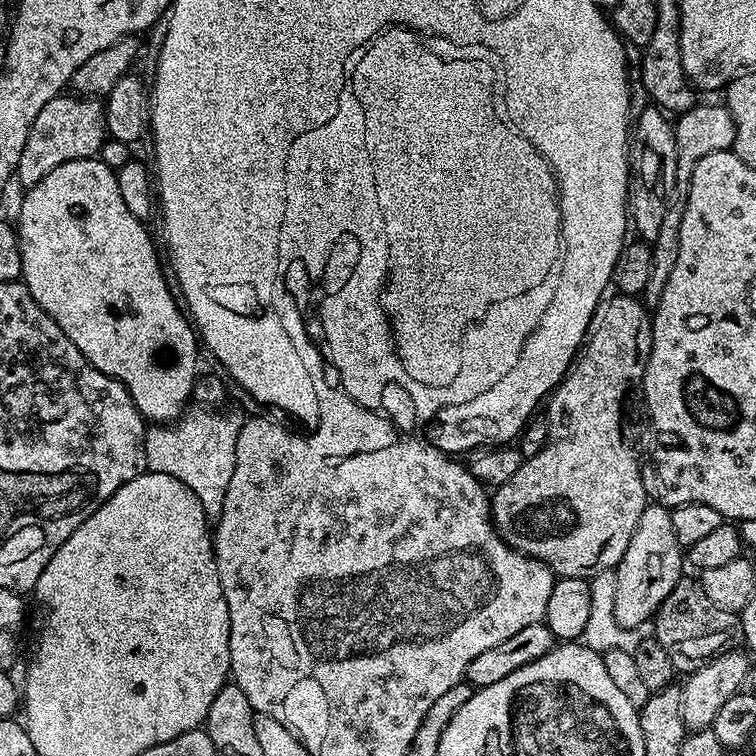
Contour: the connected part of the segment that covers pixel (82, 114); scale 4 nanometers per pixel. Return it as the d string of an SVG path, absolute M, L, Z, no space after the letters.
M79 94L58 95L46 102L42 110L38 110L38 118L34 118L34 126L30 126L26 146L22 146L22 154L18 158L15 179L20 179L25 189L30 189L42 178L46 178L54 166L95 157L107 136L104 105L99 99Z

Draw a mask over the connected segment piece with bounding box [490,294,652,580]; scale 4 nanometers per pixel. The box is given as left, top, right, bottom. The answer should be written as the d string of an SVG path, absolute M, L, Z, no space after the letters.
M612 294L600 301L600 305L594 310L594 318L590 318L588 333L584 336L584 343L576 357L572 361L571 368L563 380L552 389L546 400L546 415L548 417L548 441L538 454L527 457L524 464L510 478L510 482L500 485L491 493L492 523L496 531L511 548L516 548L526 556L533 556L536 560L543 560L557 577L578 578L588 580L599 572L611 573L616 563L626 554L626 546L630 546L630 538L634 538L634 526L638 526L638 518L642 518L642 510L648 507L650 501L644 489L644 469L642 459L636 453L636 440L624 429L624 412L645 411L646 405L642 399L644 386L644 371L650 358L652 349L652 312L643 299L623 294Z

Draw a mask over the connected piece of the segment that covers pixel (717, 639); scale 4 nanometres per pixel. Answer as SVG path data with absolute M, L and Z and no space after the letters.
M696 578L680 579L674 590L666 594L666 602L662 602L656 611L655 624L654 639L662 642L664 649L673 658L680 659L681 656L684 660L695 662L711 660L722 652L739 649L744 639L739 615L730 610L722 610L722 606L715 604Z

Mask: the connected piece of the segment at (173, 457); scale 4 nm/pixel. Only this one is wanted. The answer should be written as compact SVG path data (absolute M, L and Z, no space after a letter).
M196 406L171 422L149 427L144 434L147 471L170 474L170 478L186 482L198 494L198 502L202 502L202 510L212 522L222 514L222 502L234 474L238 434L245 422L243 415L228 411Z

